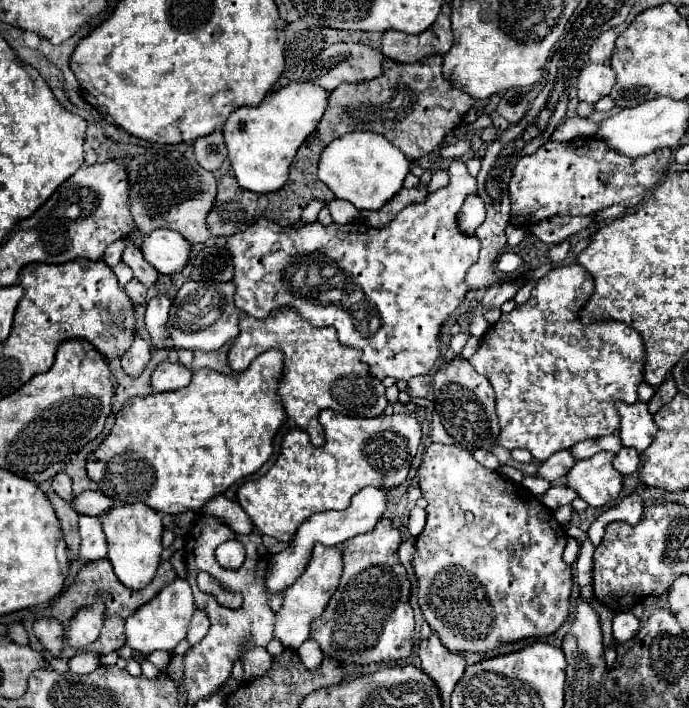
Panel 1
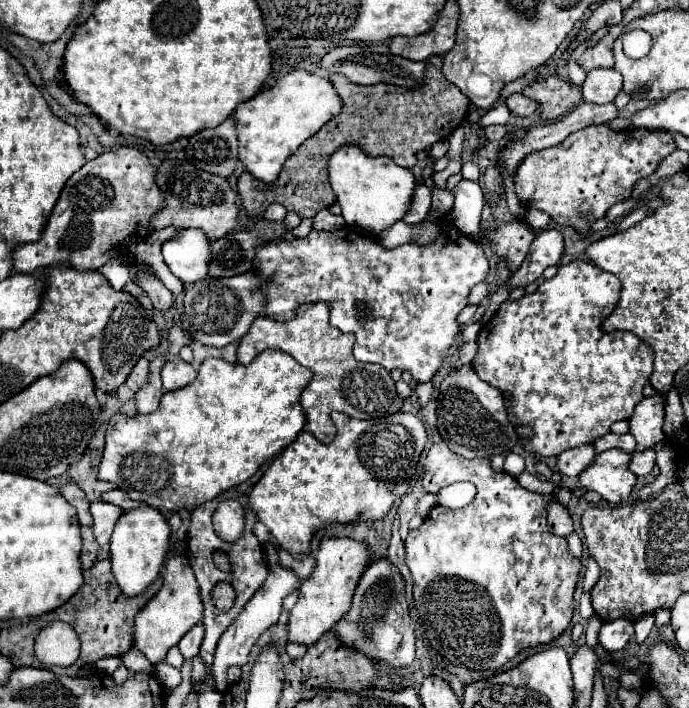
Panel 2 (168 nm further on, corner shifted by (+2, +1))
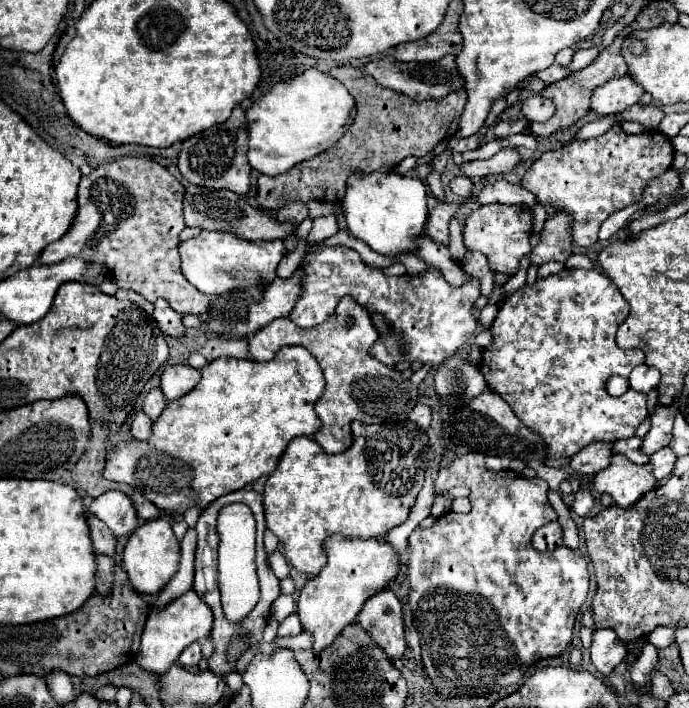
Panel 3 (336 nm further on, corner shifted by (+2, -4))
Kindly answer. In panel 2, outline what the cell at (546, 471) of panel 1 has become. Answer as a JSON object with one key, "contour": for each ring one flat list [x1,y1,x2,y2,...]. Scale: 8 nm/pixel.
{"contour":[[590,443,584,447,568,449,558,455,556,471,562,475,568,475,568,477,578,477,584,469,588,469,594,463,594,457,596,457,596,451]]}

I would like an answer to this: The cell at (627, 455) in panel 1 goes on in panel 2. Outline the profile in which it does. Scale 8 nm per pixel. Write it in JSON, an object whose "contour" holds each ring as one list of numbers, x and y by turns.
{"contour":[[648,449,648,451,636,451,632,453,632,463,630,463,630,471,636,473,638,477,648,475,656,465,656,451]]}

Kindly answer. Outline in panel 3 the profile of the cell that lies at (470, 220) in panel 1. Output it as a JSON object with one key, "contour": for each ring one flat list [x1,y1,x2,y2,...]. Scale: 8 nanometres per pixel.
{"contour":[[458,176,458,178,454,178,454,180,450,182,450,190,452,190,454,194,462,196,462,198,470,198,470,196,472,196,472,190,474,190,474,184,472,184,472,180,466,178,466,176]]}

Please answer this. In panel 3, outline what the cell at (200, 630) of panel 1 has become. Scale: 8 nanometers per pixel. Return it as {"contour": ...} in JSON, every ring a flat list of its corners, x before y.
{"contour":[[196,642,196,644,190,644,182,654,180,654,180,660,178,660,178,664,182,664,182,666,196,666,198,662,200,662,200,642]]}

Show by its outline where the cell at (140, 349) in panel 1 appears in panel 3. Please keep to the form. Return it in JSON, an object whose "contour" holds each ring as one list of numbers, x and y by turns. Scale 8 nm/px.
{"contour":[[152,388,152,390,146,394,146,398,144,398,142,410,144,410,152,420,156,420,156,418,160,416,160,412,164,410,164,406,166,406,166,398,164,398,162,390,160,390,160,388]]}

